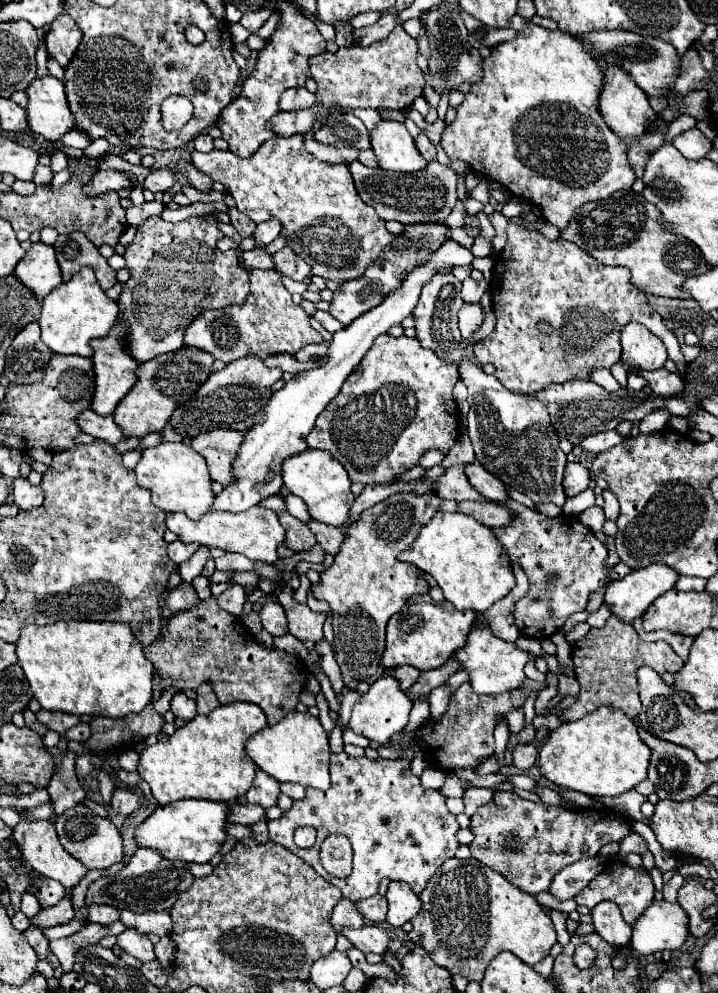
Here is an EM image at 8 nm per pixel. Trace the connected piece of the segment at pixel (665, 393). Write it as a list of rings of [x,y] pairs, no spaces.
[[[664,367],[658,371],[638,371],[650,385],[650,389],[654,391],[654,395],[662,397],[662,399],[670,399],[670,397],[678,397],[684,391],[684,383],[680,379],[678,373],[668,373]]]

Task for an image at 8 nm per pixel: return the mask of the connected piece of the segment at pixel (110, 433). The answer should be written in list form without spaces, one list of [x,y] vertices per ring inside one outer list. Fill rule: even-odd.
[[[90,409],[82,411],[76,417],[76,423],[78,423],[82,433],[92,435],[94,439],[100,439],[100,441],[106,441],[106,443],[112,443],[112,445],[116,445],[118,441],[126,441],[126,437],[122,435],[122,431],[118,431],[112,417],[94,415]]]

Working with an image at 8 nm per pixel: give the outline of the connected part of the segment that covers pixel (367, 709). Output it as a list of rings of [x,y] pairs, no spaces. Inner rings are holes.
[[[382,675],[380,679],[376,679],[370,685],[368,693],[364,693],[358,699],[358,703],[352,707],[352,717],[348,721],[348,729],[352,729],[356,735],[364,735],[372,741],[386,743],[390,739],[390,735],[394,735],[406,727],[410,709],[412,709],[412,701],[398,687],[398,681],[394,681],[388,675]]]

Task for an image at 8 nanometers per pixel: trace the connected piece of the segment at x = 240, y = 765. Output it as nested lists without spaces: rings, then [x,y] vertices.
[[[254,703],[220,705],[210,715],[194,717],[168,739],[148,745],[140,755],[138,773],[150,785],[160,805],[180,799],[236,801],[250,789],[256,775],[254,761],[244,753],[244,741],[266,725],[264,711]]]

